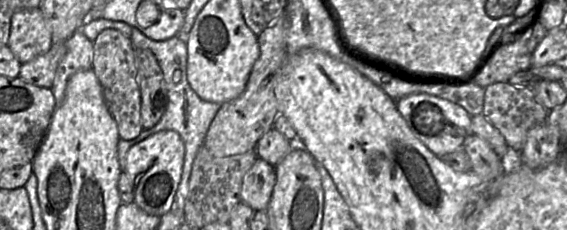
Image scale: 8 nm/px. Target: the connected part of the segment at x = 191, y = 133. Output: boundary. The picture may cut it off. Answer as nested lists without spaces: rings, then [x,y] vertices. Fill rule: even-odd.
[[[132,28],[130,40],[134,49],[149,49],[155,55],[167,83],[169,101],[163,116],[155,126],[143,130],[135,139],[125,141],[132,147],[152,134],[163,130],[171,130],[179,133],[185,144],[185,156],[181,181],[175,194],[171,210],[176,210],[176,213],[183,213],[194,159],[200,147],[203,145],[209,126],[222,104],[202,100],[189,85],[187,80],[188,53],[186,42],[180,40],[178,37],[154,41],[144,36],[137,28]]]

